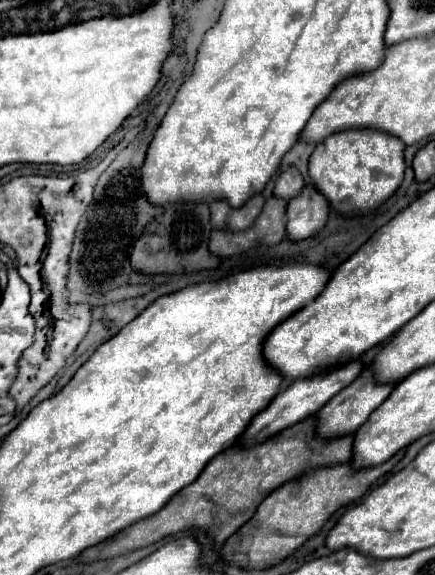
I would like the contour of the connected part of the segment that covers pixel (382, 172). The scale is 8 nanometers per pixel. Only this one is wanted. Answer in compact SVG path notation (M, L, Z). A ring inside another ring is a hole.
M350 129L334 133L316 145L308 175L314 189L322 193L336 213L366 213L378 209L390 199L404 179L404 145L398 137L392 137L374 129Z

